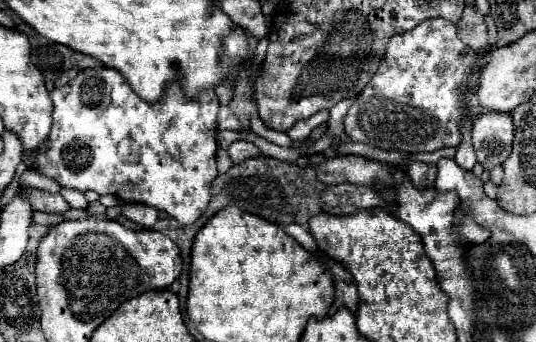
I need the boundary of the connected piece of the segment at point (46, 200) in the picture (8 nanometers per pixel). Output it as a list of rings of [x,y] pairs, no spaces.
[[[21,188],[23,194],[29,196],[31,206],[39,212],[47,212],[47,214],[65,214],[71,210],[71,206],[63,200],[61,194],[49,194],[37,188]]]

